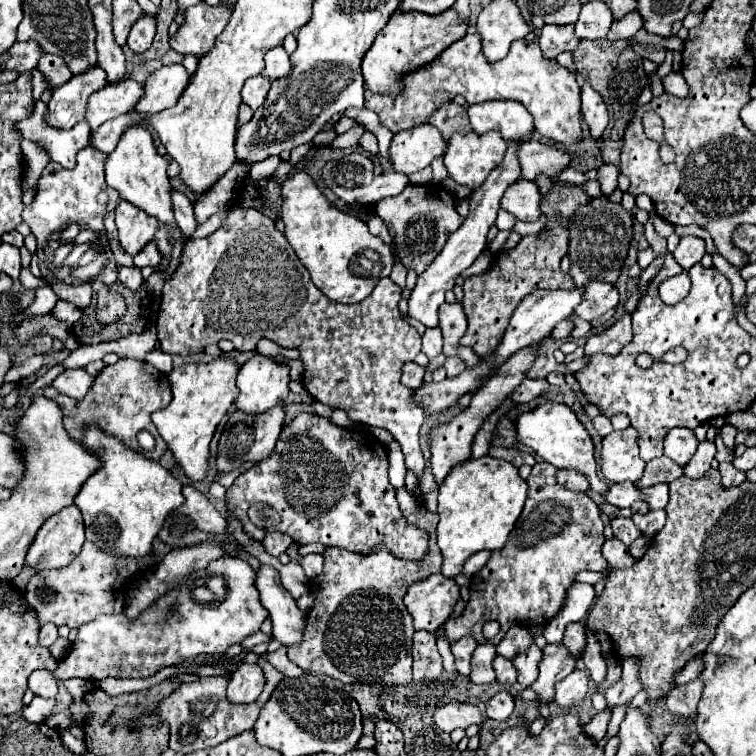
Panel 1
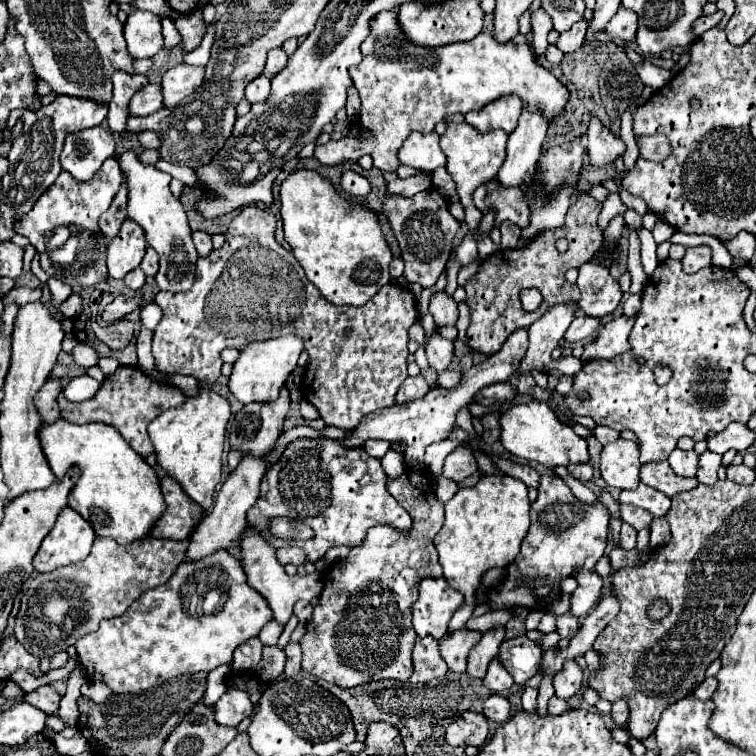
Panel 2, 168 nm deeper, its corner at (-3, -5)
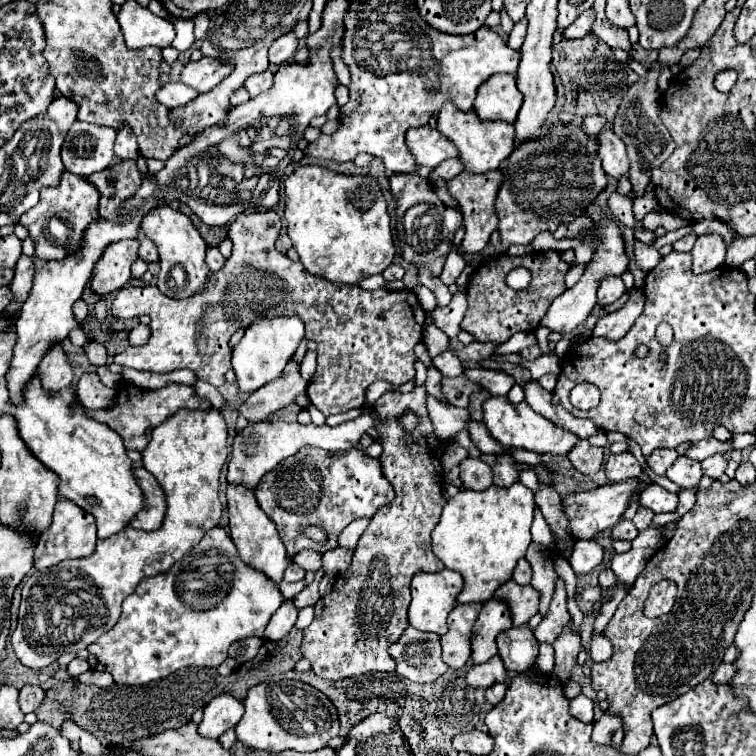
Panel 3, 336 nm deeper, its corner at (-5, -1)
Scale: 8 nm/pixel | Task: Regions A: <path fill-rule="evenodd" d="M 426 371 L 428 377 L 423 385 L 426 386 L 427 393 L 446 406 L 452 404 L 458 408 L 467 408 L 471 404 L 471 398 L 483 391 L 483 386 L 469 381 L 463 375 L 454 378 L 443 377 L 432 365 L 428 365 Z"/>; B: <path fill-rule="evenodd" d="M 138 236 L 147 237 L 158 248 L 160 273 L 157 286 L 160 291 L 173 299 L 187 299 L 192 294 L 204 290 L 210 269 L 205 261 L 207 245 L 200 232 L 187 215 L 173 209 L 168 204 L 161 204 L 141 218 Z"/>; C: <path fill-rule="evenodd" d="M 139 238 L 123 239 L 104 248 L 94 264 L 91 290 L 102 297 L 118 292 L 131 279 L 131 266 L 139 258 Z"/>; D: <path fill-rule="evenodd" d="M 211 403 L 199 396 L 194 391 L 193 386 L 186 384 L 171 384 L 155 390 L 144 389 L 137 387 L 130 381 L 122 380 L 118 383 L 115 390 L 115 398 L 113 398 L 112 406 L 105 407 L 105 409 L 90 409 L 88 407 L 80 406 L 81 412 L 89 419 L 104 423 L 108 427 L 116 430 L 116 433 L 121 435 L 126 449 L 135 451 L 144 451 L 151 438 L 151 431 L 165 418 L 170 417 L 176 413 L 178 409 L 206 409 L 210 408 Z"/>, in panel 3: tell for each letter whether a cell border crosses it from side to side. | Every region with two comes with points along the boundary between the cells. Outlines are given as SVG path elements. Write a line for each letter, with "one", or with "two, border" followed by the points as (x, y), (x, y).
A: two, border (443, 377), (441, 379), (441, 390), (450, 404)
B: one
C: one
D: one

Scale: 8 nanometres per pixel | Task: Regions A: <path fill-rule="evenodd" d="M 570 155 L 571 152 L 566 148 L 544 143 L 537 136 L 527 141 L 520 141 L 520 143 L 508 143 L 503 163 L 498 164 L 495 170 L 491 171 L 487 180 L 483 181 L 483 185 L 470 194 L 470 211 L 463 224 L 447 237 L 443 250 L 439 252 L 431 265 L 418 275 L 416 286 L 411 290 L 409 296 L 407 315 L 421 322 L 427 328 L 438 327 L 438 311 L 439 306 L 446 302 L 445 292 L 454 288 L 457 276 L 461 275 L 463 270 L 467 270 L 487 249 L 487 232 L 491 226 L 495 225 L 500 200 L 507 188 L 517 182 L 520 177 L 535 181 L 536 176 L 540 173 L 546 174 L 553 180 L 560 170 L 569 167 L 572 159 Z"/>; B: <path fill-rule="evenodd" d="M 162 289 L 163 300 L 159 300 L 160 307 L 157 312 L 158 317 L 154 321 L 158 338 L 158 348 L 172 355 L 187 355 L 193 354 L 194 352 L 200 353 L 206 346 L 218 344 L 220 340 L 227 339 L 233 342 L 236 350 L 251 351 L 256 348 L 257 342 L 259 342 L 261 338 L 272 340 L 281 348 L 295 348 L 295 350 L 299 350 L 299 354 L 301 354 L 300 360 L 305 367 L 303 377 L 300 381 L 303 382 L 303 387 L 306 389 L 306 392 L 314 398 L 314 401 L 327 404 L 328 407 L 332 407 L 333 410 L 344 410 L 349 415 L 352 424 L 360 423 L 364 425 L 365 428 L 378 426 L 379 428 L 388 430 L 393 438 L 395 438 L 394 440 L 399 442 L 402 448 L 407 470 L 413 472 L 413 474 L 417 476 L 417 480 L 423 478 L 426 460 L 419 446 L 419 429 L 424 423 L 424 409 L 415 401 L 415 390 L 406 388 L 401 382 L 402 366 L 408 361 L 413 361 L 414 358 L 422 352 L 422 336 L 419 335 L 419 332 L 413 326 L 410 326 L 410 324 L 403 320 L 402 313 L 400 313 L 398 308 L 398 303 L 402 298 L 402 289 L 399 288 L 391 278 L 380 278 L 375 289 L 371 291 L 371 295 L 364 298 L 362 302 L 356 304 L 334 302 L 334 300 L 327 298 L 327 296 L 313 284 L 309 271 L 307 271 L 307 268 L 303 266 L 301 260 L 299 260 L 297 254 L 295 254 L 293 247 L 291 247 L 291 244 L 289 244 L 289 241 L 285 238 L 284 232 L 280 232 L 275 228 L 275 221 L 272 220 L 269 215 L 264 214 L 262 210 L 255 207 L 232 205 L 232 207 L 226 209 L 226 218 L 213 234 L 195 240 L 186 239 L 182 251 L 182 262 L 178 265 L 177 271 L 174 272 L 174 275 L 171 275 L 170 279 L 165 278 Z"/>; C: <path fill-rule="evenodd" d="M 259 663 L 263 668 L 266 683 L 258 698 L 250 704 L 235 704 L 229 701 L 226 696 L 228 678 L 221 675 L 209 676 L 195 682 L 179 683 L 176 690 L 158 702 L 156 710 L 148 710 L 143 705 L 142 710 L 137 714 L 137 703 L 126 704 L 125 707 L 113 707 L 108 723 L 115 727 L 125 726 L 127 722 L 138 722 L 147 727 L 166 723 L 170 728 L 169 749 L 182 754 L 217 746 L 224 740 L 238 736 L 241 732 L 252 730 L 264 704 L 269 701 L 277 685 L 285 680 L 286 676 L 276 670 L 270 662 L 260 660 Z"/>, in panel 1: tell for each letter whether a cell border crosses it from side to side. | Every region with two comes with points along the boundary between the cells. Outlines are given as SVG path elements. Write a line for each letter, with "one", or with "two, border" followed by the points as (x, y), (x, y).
A: two, border (519, 143), (515, 151), (522, 176)
B: one
C: one

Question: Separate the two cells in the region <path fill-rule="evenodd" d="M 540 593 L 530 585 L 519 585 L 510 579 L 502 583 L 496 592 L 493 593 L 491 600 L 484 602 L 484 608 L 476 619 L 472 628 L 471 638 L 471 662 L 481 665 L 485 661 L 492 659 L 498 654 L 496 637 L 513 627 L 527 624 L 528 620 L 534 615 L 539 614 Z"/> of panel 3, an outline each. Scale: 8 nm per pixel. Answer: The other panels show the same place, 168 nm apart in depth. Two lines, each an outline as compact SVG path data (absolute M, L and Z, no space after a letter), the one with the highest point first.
M510 579L502 583L491 599L502 601L511 613L513 627L527 624L534 615L539 614L540 593L530 585L519 585Z
M491 599L484 602L484 608L472 628L471 662L481 665L498 654L496 637L513 626L511 613L506 603Z

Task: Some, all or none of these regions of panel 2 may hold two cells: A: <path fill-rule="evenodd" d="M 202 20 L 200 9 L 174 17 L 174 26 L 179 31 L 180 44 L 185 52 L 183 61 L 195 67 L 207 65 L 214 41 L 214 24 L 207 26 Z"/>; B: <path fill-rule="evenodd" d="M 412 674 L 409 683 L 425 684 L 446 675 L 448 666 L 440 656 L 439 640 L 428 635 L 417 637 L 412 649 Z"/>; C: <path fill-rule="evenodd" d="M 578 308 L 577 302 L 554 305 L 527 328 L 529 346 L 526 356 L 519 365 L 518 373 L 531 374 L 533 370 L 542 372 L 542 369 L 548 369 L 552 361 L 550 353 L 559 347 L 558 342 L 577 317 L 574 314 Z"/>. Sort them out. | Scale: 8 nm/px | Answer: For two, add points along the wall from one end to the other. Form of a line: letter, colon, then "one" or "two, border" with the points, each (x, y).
A: two, border (207, 26), (200, 43), (194, 49), (185, 52)
B: one
C: one

